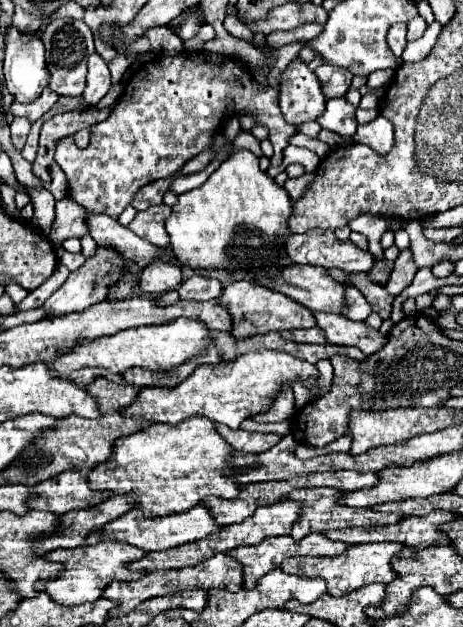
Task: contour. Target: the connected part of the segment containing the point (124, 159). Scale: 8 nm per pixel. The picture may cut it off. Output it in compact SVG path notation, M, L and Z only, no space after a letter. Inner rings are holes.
M181 52L172 57L162 55L155 58L153 62L139 66L131 74L111 116L105 122L91 126L89 146L79 149L74 144L73 136L65 137L57 144L55 162L65 172L67 180L69 180L71 198L77 204L81 204L85 210L107 214L117 220L121 216L121 212L131 204L131 200L139 188L143 188L145 184L151 184L155 180L177 174L185 162L189 162L197 154L209 150L213 136L223 126L223 122L219 122L219 120L225 120L231 114L255 112L257 124L267 126L271 132L269 140L275 148L271 166L279 166L283 160L283 150L287 148L289 138L297 132L297 128L293 124L287 124L285 118L281 116L279 104L275 102L277 96L279 96L279 92L275 92L275 88L267 88L265 92L261 92L253 80L253 76L249 74L249 70L245 70L231 56L207 54L207 52L191 52L191 54Z

